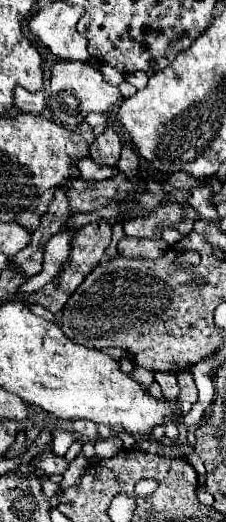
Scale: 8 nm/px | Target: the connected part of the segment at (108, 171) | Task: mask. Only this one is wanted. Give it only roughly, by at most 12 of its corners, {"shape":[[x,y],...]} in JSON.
{"shape":[[92,157],[78,161],[84,181],[100,181],[118,173],[116,165],[98,165]]}

